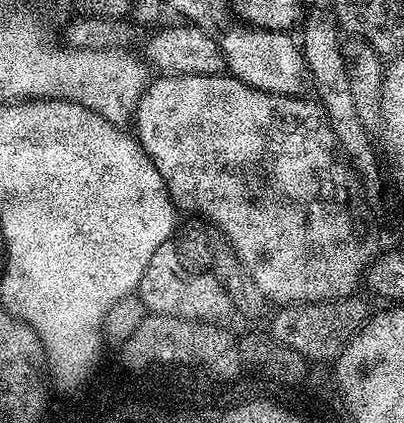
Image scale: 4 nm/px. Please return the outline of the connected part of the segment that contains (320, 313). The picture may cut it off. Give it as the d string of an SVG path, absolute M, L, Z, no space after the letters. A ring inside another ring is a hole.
M337 300L285 305L271 315L271 337L286 348L294 348L294 352L313 363L335 359L342 349L342 343L351 338L365 321L364 306L356 301Z

